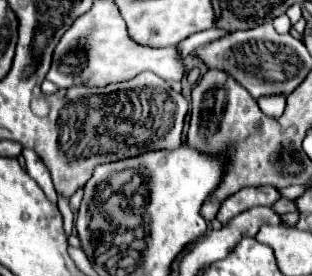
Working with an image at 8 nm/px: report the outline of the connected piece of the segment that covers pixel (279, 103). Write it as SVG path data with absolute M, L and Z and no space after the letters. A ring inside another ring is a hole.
M272 94L272 96L262 96L258 98L258 106L262 108L262 112L266 112L268 116L280 116L286 108L286 94Z

